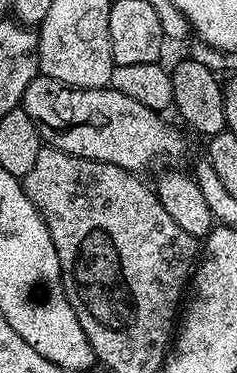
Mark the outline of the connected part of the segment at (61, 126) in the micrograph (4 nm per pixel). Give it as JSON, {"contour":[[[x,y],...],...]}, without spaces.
{"contour":[[[37,75],[25,87],[21,108],[33,119],[40,138],[50,148],[90,161],[113,163],[136,175],[158,161],[175,161],[183,153],[182,135],[166,125],[156,110],[141,107],[129,95],[110,87],[74,89],[57,79]]]}

